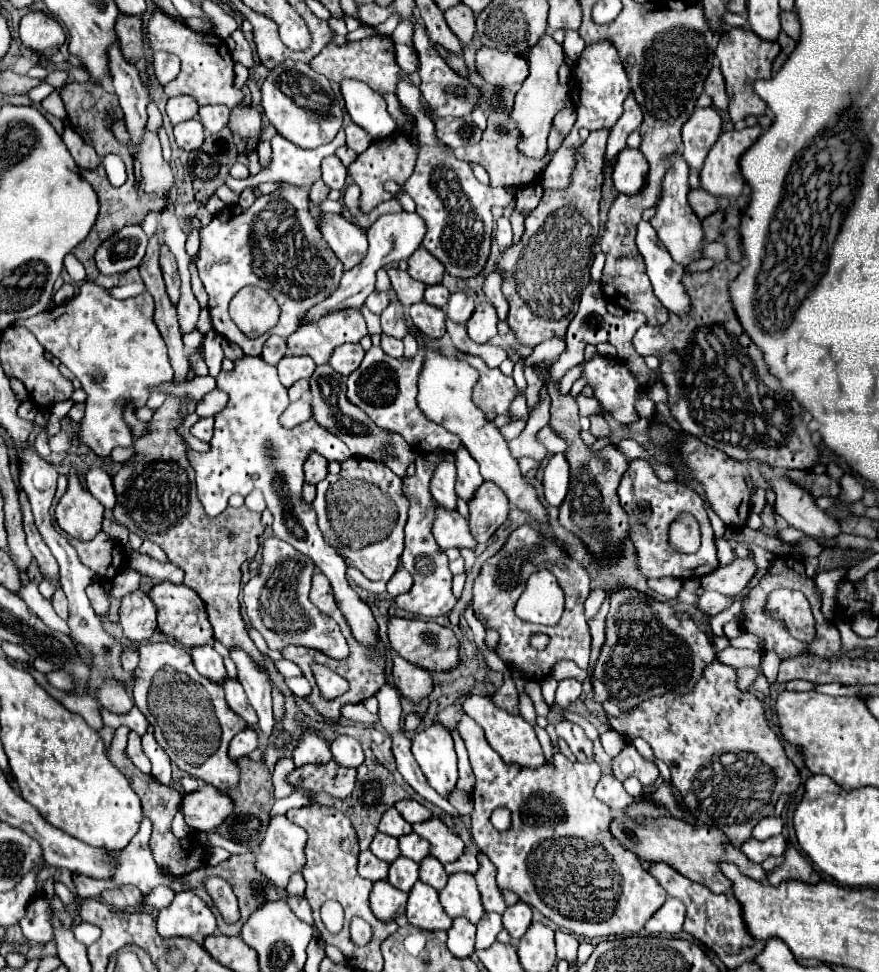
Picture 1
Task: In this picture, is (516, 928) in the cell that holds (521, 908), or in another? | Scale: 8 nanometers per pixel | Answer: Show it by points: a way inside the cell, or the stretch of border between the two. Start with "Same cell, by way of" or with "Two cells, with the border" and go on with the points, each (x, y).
Same cell, by way of (518, 918)

